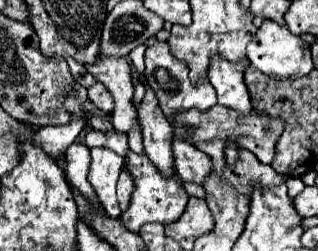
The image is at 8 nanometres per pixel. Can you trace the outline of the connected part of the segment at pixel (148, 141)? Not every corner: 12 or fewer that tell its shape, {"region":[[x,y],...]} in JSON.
{"region":[[149,86],[139,102],[147,158],[165,178],[173,168],[173,128]]}

